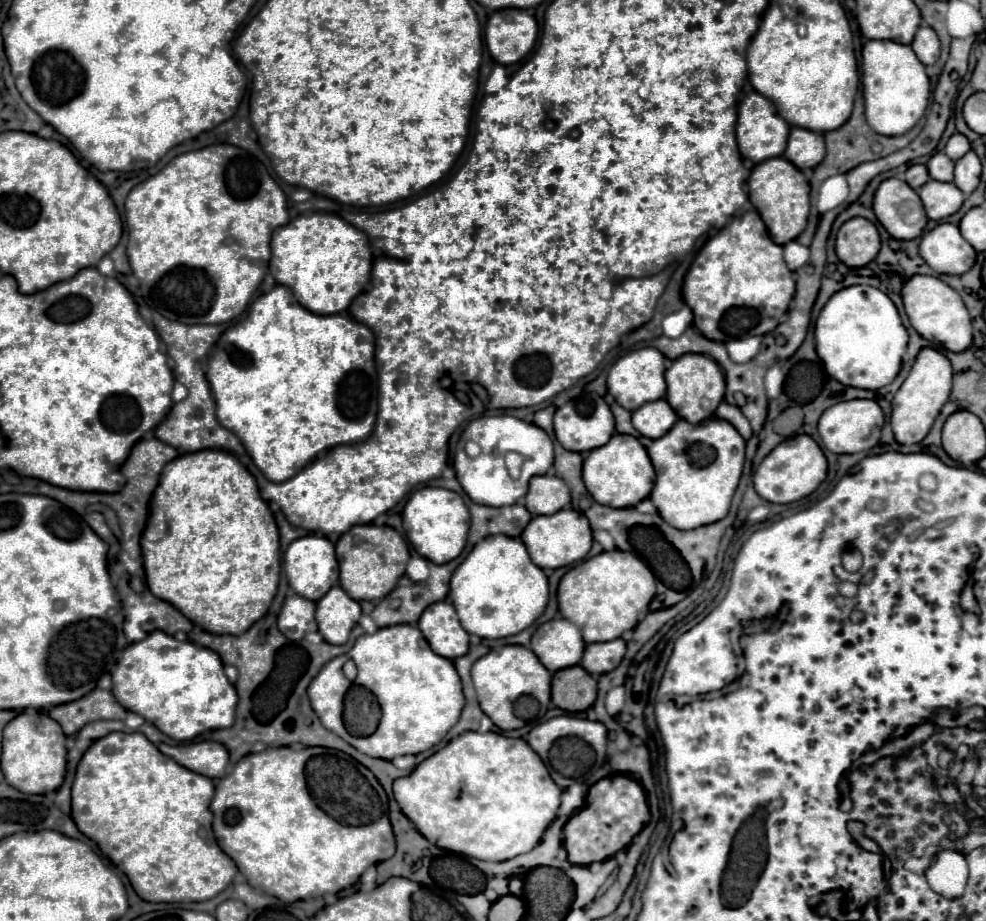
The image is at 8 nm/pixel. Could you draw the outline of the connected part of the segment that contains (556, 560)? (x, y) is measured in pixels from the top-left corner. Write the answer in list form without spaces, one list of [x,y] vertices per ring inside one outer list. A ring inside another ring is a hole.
[[[561,509],[553,515],[533,517],[529,525],[525,527],[521,539],[531,555],[531,561],[539,565],[541,569],[557,569],[557,567],[577,563],[589,553],[591,543],[593,543],[587,517],[583,513],[577,513],[575,509]]]

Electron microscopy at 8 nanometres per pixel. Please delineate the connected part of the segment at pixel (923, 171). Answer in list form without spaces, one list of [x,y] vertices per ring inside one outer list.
[[[911,165],[911,167],[905,171],[905,181],[907,181],[913,189],[921,187],[923,183],[929,181],[927,167],[925,167],[925,165]]]

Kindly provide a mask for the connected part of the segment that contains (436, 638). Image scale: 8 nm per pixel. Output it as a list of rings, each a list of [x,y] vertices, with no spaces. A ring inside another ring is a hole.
[[[449,601],[429,605],[419,617],[417,627],[423,631],[431,649],[445,659],[457,659],[469,649],[469,633],[461,627]]]

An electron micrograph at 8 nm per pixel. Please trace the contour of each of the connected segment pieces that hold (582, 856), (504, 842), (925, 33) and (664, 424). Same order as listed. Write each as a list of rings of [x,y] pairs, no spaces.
[[[627,775],[605,777],[589,789],[585,807],[577,815],[573,815],[563,827],[567,861],[573,865],[587,867],[595,861],[611,859],[645,827],[647,821],[649,807],[645,801],[643,787]]]
[[[469,731],[455,737],[419,763],[409,777],[397,779],[393,783],[393,793],[401,811],[427,841],[441,849],[483,861],[507,861],[529,853],[539,843],[547,825],[555,819],[561,803],[561,789],[549,777],[541,757],[529,749],[529,743],[495,731]]]
[[[921,27],[917,31],[917,37],[913,39],[911,47],[923,65],[935,65],[935,61],[939,57],[939,37],[933,29]]]
[[[665,399],[645,403],[633,411],[633,427],[643,437],[649,437],[649,439],[663,437],[673,427],[675,421],[677,421],[677,415]]]

